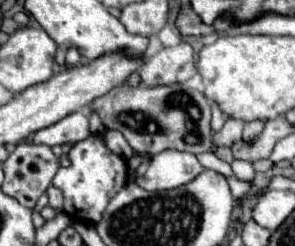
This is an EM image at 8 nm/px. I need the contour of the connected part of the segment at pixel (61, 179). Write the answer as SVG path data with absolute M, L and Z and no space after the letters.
M89 136L77 144L71 146L69 152L71 168L59 168L59 172L53 178L53 186L57 186L65 196L65 214L71 220L97 224L103 210L107 208L107 202L127 184L127 162L123 156L113 154L103 144L101 136Z

